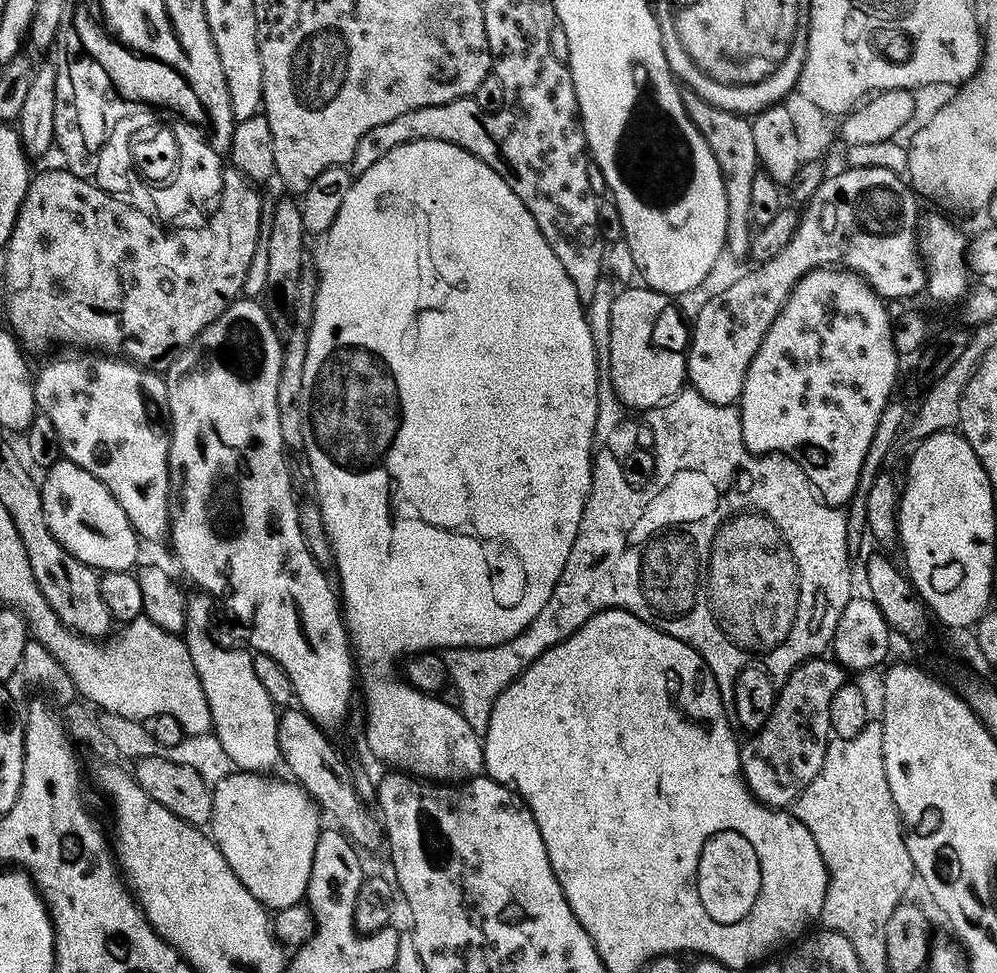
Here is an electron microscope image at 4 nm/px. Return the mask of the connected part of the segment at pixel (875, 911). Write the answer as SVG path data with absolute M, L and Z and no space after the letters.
M871 721L854 737L839 740L842 741L829 745L822 770L800 794L794 808L797 817L814 836L828 870L827 896L821 912L821 925L827 931L850 937L854 944L860 946L875 932L877 923L880 926L890 920L899 906L898 898L909 893L916 871L909 854L903 823L902 826L900 824L900 810L885 774L883 723Z

